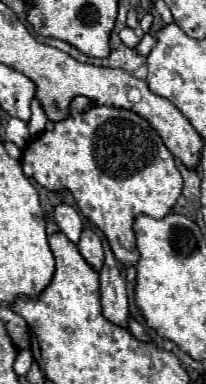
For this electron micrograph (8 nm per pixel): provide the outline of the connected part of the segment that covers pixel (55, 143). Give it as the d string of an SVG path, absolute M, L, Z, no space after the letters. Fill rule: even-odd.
M76 96L76 100L72 100L70 114L66 120L56 122L52 132L44 132L40 138L34 138L24 148L20 162L24 174L28 178L34 178L42 188L50 192L68 190L74 196L80 212L88 218L88 222L94 224L106 236L112 254L122 264L138 262L136 240L132 230L134 218L138 214L164 218L172 210L182 192L182 176L174 164L174 156L162 144L160 136L156 136L150 130L144 118L124 108L92 104L92 100L84 96Z

